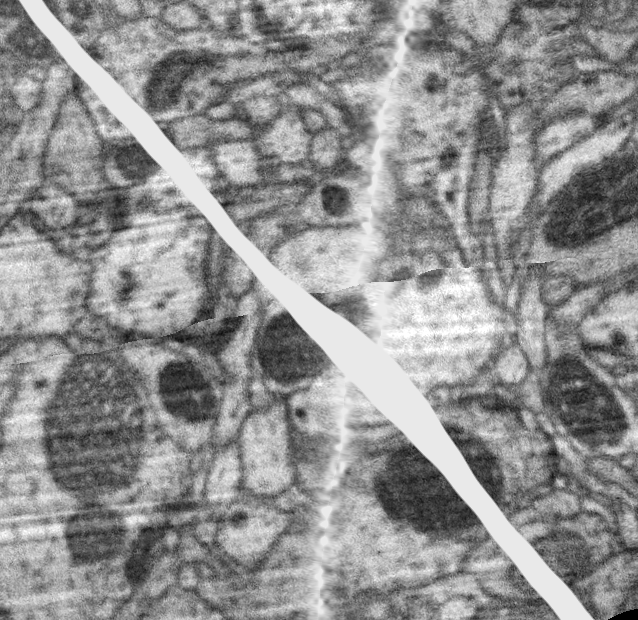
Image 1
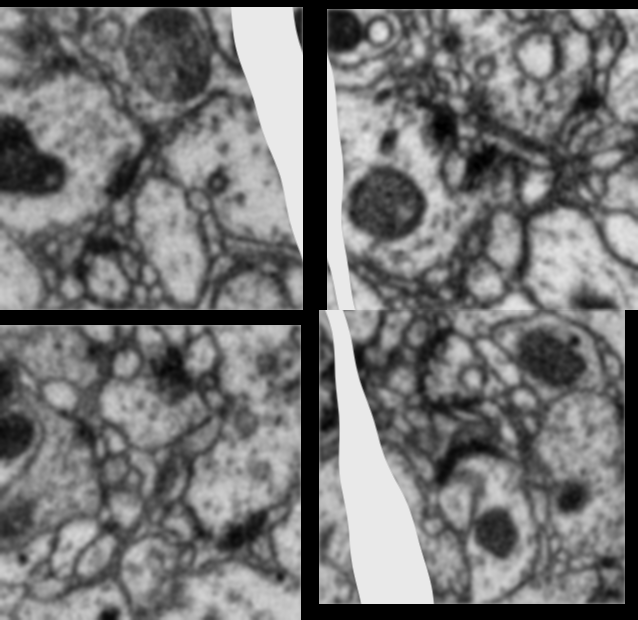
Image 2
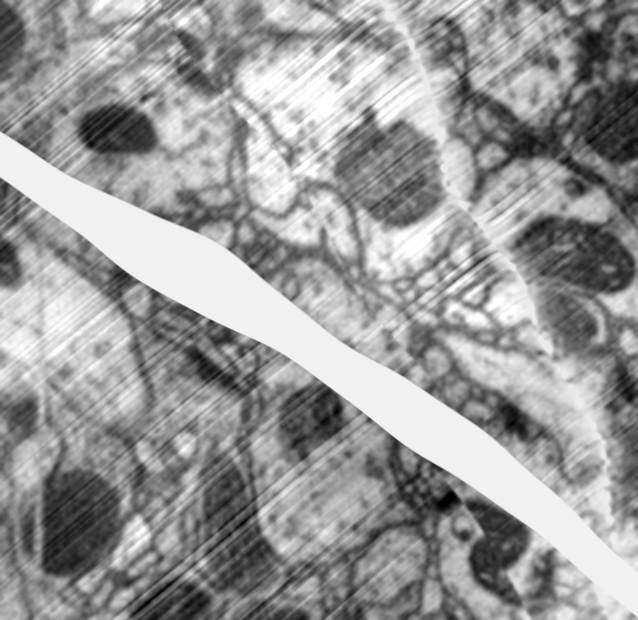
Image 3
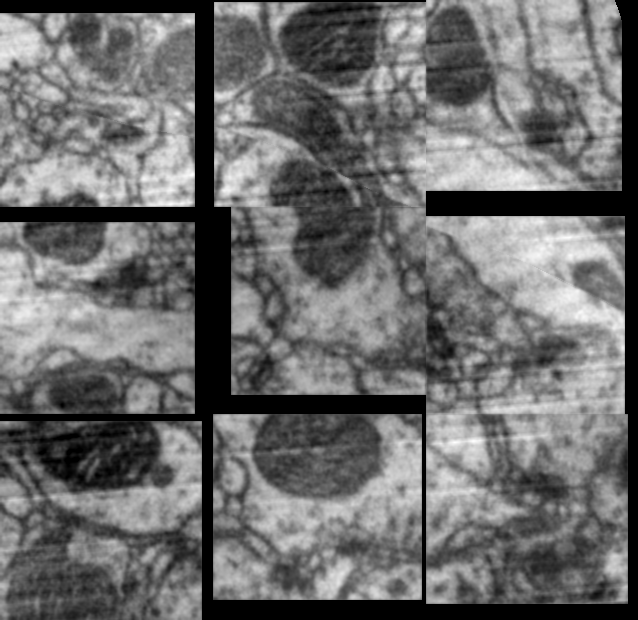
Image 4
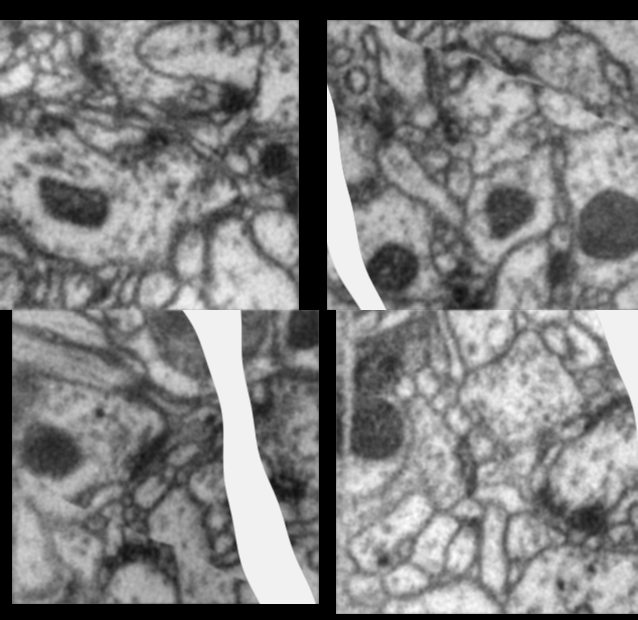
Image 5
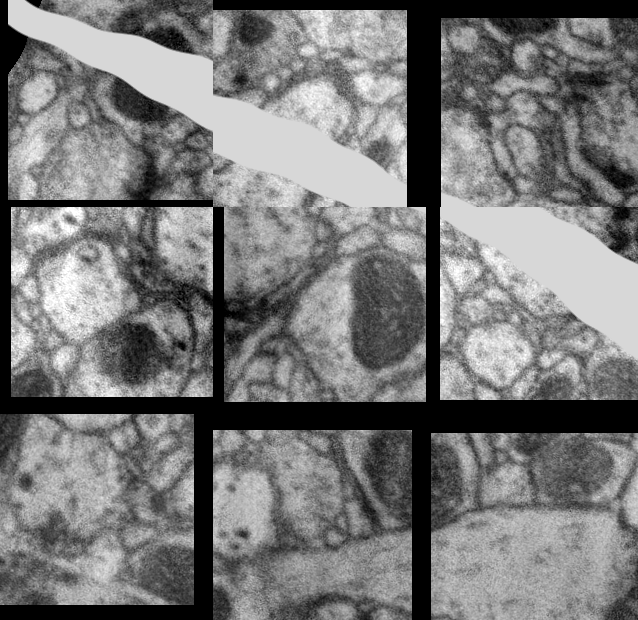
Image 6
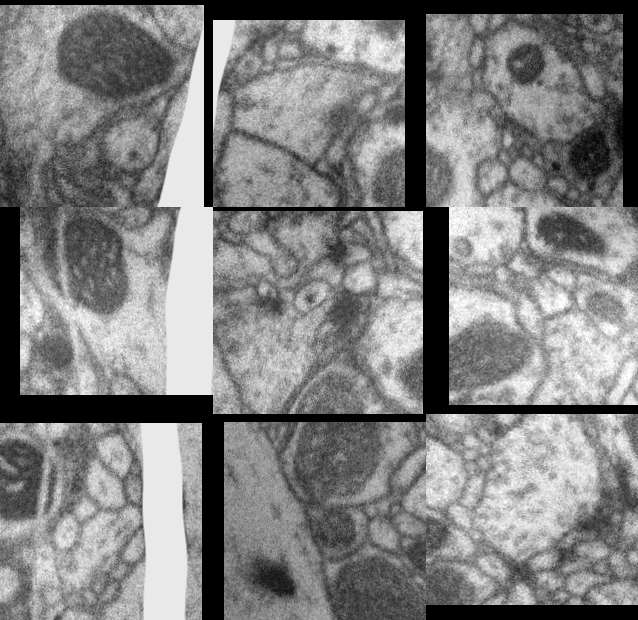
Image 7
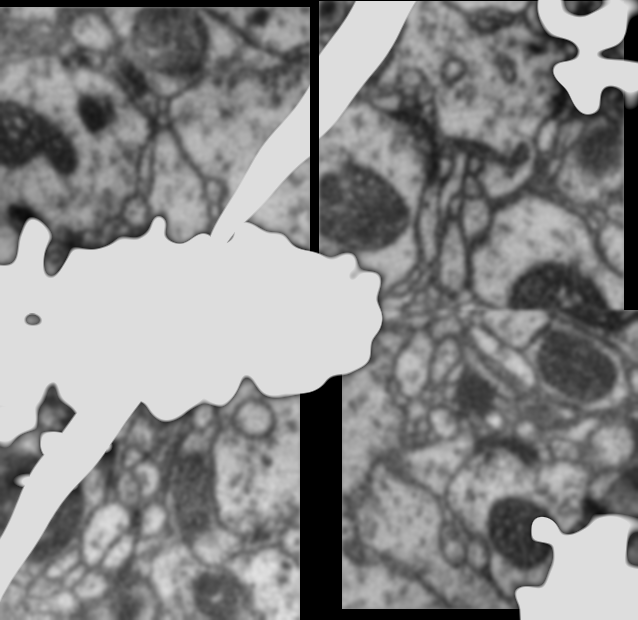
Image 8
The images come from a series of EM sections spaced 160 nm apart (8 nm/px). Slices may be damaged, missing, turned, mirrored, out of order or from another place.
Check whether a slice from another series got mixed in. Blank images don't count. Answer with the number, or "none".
1

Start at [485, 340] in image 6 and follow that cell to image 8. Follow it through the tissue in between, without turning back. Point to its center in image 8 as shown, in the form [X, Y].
[404, 523]

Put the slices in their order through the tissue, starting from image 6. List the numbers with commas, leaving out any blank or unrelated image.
6, 7, 4, 3, 8, 2, 5

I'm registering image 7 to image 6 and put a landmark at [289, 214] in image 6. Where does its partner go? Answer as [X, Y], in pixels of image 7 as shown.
[503, 225]

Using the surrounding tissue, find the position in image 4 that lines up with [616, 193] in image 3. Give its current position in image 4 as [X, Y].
[67, 531]

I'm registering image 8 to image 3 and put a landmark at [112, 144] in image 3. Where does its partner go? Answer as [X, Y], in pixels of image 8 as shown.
[27, 148]

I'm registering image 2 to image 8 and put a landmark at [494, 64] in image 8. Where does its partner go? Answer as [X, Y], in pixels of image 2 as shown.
[528, 61]

